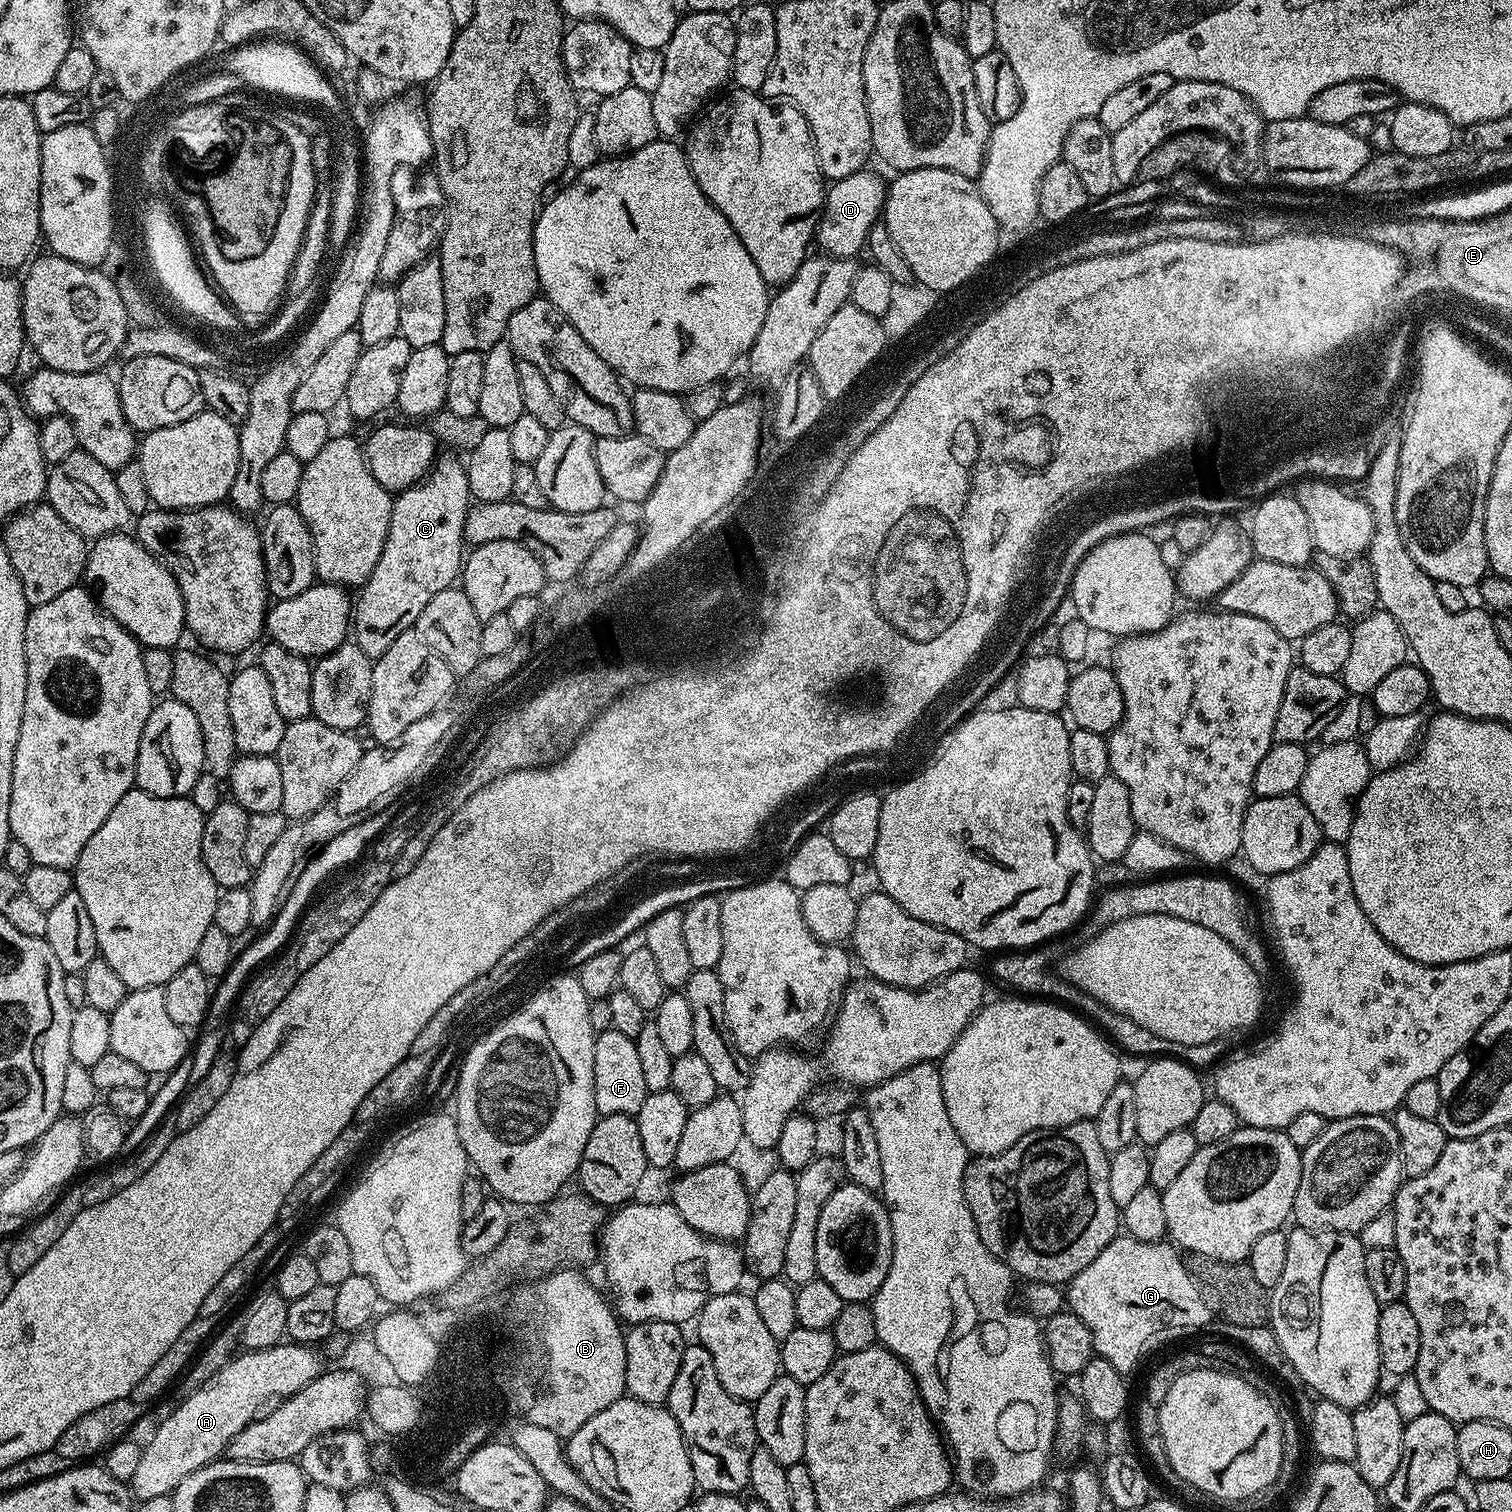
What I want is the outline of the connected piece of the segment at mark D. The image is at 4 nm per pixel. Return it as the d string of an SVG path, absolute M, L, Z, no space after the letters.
M871 170L855 172L850 174L850 178L831 181L824 193L824 206L820 210L820 220L816 223L814 240L817 245L820 243L819 251L830 256L859 257L859 252L862 252L862 249L868 243L870 230L881 219L885 195L885 181L880 181Z

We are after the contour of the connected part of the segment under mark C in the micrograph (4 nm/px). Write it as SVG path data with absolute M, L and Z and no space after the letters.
M437 455L430 471L418 484L413 484L405 492L399 493L392 501L390 526L378 566L365 584L360 585L354 600L354 611L350 621L354 642L369 658L386 654L387 648L398 638L398 634L415 629L418 614L426 610L426 602L442 590L453 587L462 572L462 561L466 556L464 523L470 507L468 490L468 470L463 463L455 460L455 455Z

